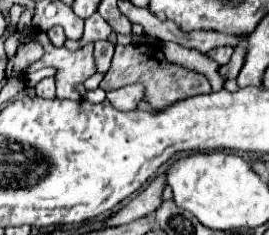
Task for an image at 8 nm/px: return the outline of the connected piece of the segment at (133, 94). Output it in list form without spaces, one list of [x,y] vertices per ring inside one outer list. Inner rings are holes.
[[[128,85],[128,87],[122,87],[122,89],[108,93],[108,101],[120,111],[136,109],[136,105],[142,99],[144,99],[144,87],[142,85]]]

